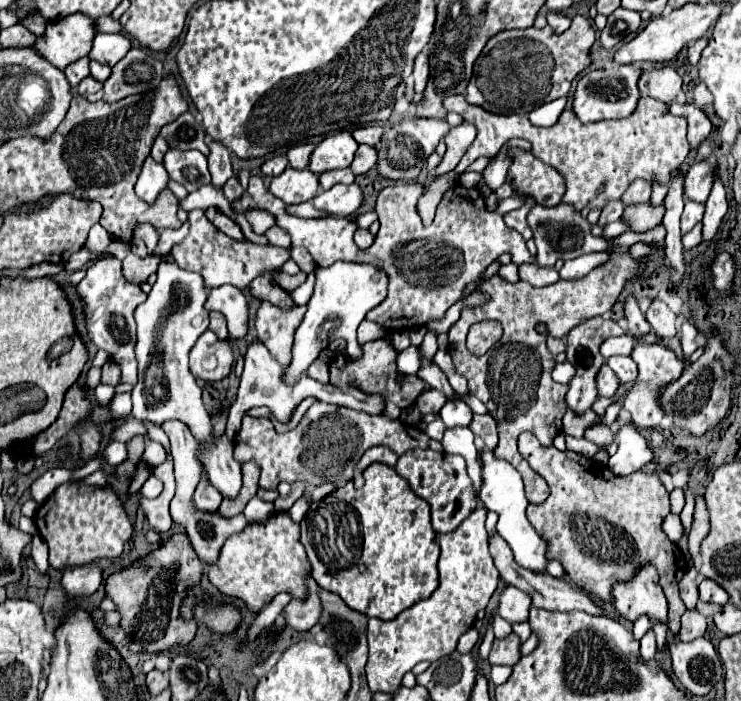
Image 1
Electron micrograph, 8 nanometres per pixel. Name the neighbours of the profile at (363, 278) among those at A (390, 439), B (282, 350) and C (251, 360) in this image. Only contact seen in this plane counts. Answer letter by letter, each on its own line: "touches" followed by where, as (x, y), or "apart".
A: apart
B: touches (294, 335)
C: touches (286, 381)

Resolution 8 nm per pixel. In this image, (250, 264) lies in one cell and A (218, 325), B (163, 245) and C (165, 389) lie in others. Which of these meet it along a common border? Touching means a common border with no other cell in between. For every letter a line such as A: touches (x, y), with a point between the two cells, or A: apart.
A: apart
B: touches (183, 238)
C: touches (193, 271)

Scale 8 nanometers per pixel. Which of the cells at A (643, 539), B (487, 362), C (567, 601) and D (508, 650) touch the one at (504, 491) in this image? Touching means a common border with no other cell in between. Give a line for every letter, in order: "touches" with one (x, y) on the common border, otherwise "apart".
A: touches (536, 532)
B: touches (517, 471)
C: touches (515, 558)
D: apart

